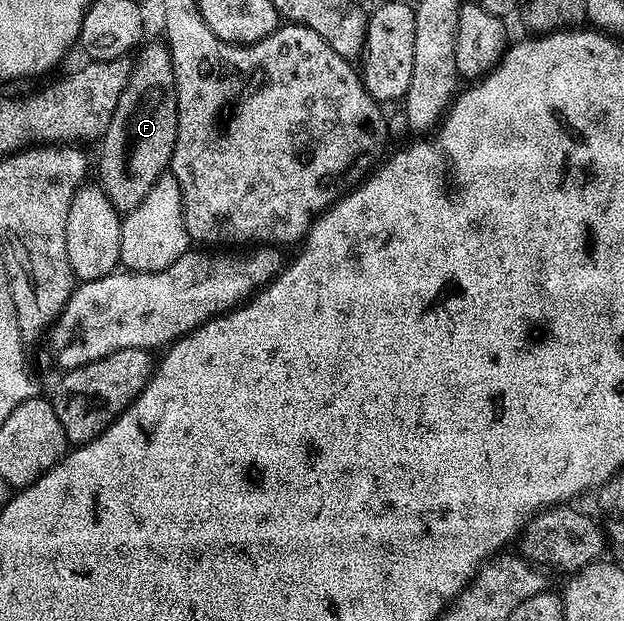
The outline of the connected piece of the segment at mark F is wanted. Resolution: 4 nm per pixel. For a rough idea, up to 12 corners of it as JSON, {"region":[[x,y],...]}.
{"region":[[144,45],[103,133],[98,185],[135,211],[177,144],[171,53]]}

